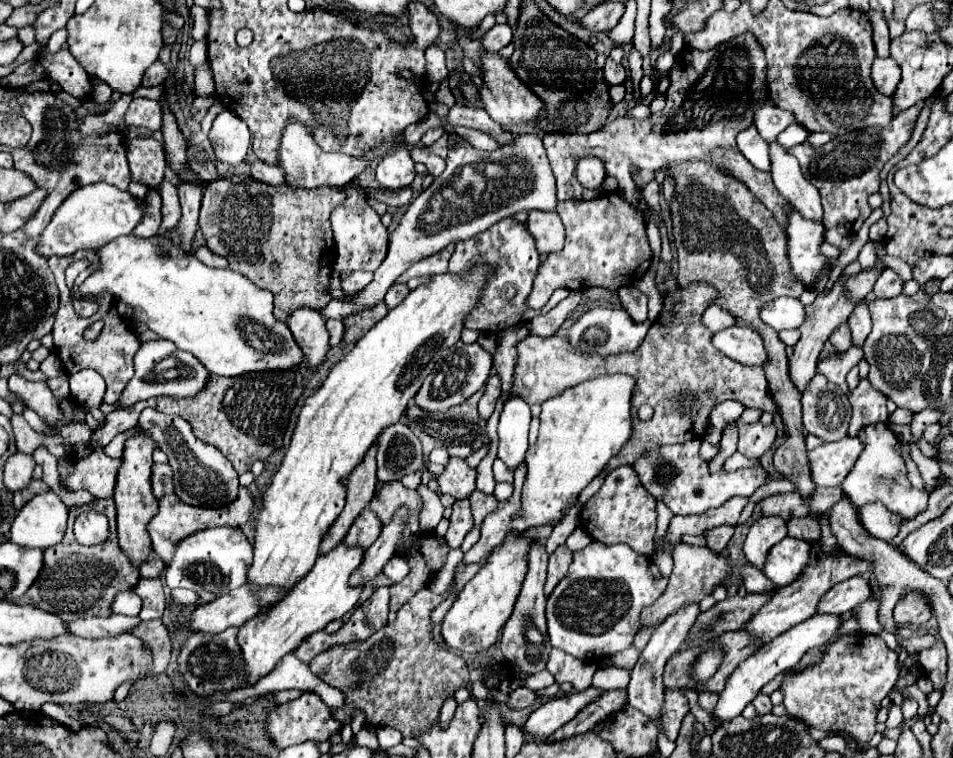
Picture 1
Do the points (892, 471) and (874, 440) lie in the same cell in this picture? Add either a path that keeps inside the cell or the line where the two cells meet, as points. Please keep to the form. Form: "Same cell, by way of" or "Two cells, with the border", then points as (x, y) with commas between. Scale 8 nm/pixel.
Same cell, by way of (882, 456)

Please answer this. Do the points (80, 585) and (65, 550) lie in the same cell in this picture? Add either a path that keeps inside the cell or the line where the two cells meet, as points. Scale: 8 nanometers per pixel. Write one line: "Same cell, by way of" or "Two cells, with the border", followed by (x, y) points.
Same cell, by way of (63, 572)

